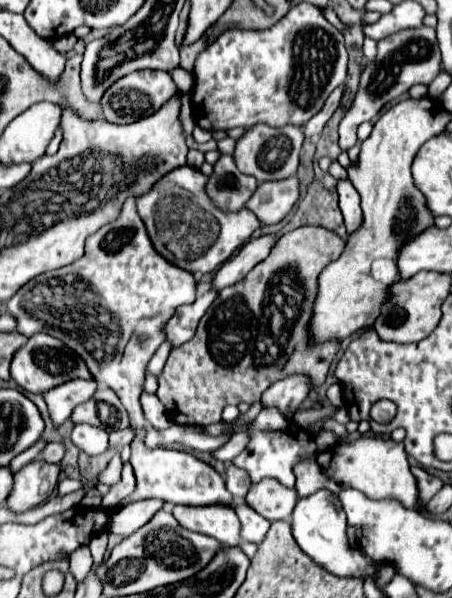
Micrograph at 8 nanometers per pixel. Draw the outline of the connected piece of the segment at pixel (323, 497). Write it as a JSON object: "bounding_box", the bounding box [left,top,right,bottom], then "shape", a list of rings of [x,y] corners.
{"bounding_box":[291,489,378,582],"shape":[[[321,489],[305,499],[299,499],[293,515],[291,515],[291,527],[293,527],[293,537],[297,545],[323,569],[337,577],[351,577],[351,579],[360,578],[365,580],[372,578],[375,582],[378,579],[378,565],[371,560],[371,557],[365,557],[365,551],[349,547],[347,541],[347,519],[345,511],[341,509],[341,503],[337,495],[333,495],[327,489]]]}

